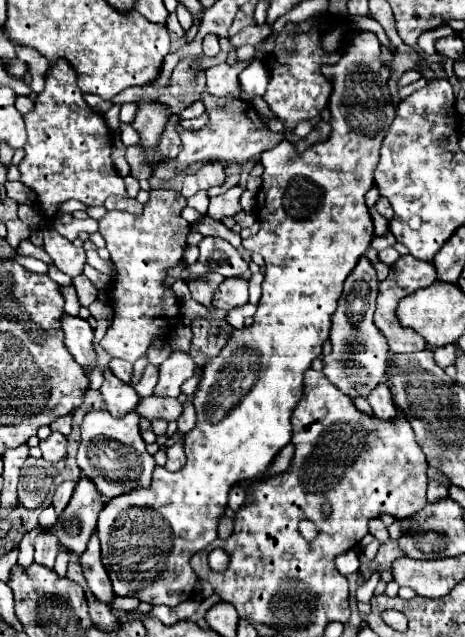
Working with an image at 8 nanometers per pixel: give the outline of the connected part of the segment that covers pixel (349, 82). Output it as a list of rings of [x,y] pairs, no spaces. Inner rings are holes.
[[[352,31],[352,45],[344,49],[344,57],[326,69],[324,75],[332,81],[332,97],[328,101],[332,133],[328,141],[316,143],[312,153],[302,155],[298,155],[296,147],[288,140],[262,153],[264,183],[258,191],[254,209],[262,227],[256,235],[242,241],[244,249],[260,253],[266,261],[262,299],[254,323],[236,329],[222,353],[204,365],[202,383],[192,401],[198,419],[184,439],[188,457],[184,469],[170,473],[168,469],[156,467],[150,489],[136,489],[114,497],[100,511],[98,537],[102,543],[102,565],[118,597],[138,597],[150,605],[168,607],[176,607],[190,599],[198,585],[198,575],[190,567],[190,557],[216,539],[218,521],[228,507],[230,489],[242,481],[264,475],[280,449],[292,439],[290,417],[302,397],[304,371],[310,369],[312,359],[322,355],[322,343],[328,339],[330,319],[336,311],[342,285],[374,237],[374,225],[364,195],[374,185],[372,173],[380,157],[380,145],[396,117],[388,93],[392,69],[380,61],[380,49],[382,45],[374,33]]]

